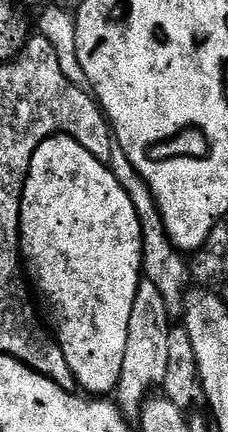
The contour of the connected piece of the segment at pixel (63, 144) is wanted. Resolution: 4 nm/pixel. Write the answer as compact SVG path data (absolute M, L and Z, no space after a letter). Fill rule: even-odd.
M76 138L50 140L40 149L30 203L24 214L24 242L35 279L36 276L40 279L40 292L57 320L54 328L73 377L78 384L80 380L82 387L92 391L89 393L108 394L124 377L124 363L134 340L132 315L136 312L140 275L143 277L146 272L146 228L140 225L140 212L131 194L120 185L119 178L103 159L96 164L98 159L100 156L86 145L76 148Z

